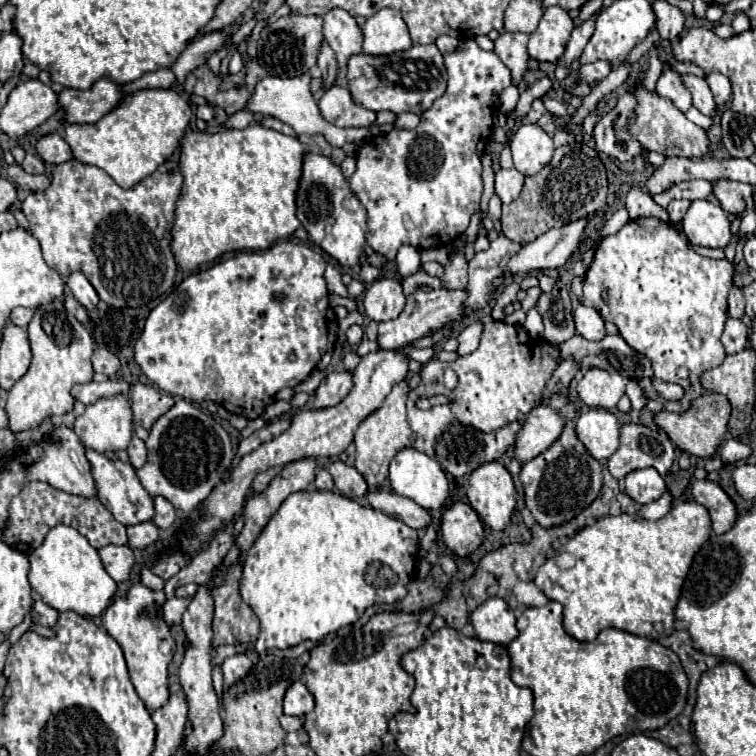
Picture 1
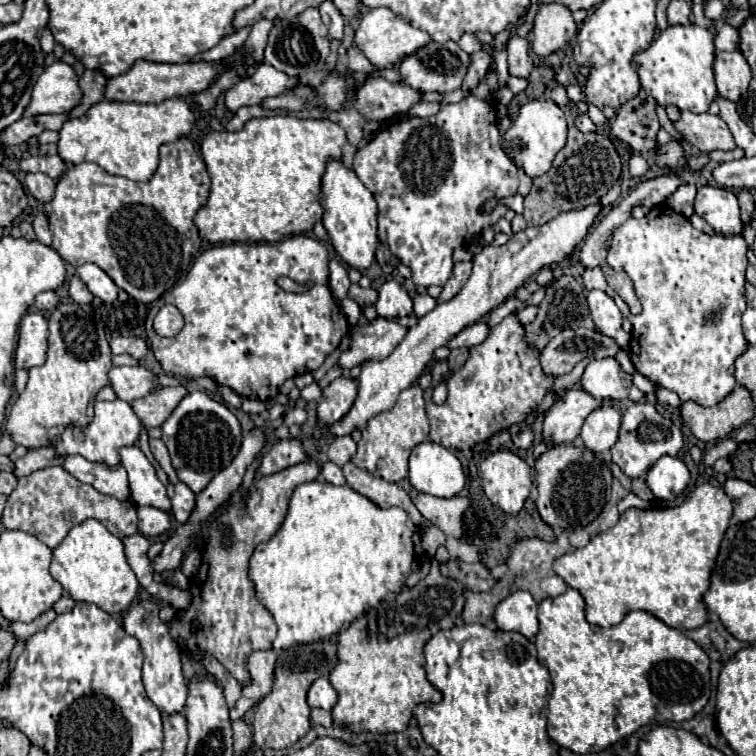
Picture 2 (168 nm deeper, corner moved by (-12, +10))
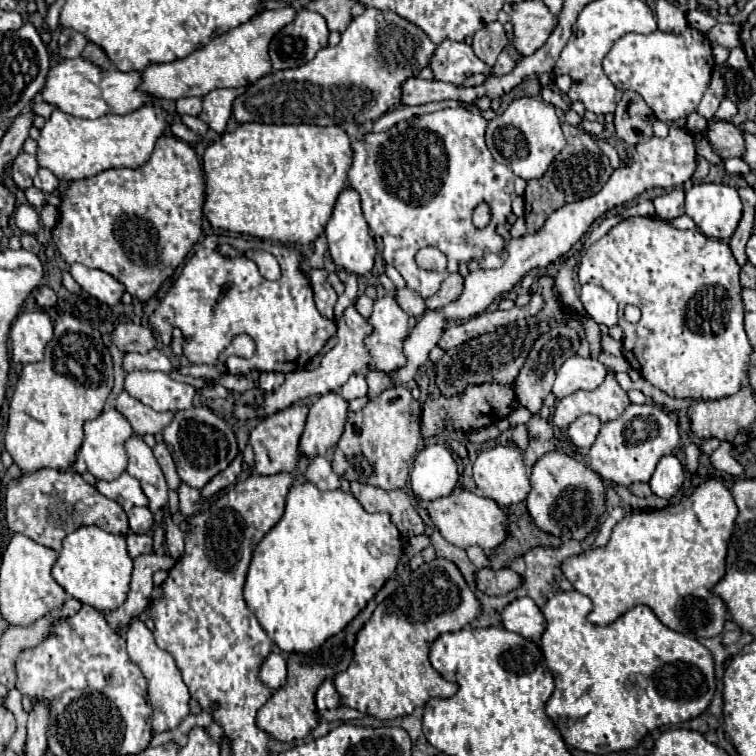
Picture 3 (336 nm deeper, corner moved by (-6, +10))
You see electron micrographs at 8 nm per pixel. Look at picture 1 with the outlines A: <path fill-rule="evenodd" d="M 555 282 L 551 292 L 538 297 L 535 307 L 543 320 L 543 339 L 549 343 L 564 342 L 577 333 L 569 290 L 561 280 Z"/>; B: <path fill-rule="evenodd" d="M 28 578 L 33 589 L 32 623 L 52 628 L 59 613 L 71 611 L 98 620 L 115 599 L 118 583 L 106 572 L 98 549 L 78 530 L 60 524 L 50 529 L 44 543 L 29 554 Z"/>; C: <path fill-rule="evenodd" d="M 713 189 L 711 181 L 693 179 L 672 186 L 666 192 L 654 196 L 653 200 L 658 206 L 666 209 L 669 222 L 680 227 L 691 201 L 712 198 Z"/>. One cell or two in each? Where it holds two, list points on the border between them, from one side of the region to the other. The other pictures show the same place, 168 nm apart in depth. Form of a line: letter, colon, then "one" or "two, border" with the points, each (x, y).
A: one
B: two, border (33, 593), (35, 592), (58, 613)
C: two, border (690, 201), (684, 198), (674, 198), (664, 208)

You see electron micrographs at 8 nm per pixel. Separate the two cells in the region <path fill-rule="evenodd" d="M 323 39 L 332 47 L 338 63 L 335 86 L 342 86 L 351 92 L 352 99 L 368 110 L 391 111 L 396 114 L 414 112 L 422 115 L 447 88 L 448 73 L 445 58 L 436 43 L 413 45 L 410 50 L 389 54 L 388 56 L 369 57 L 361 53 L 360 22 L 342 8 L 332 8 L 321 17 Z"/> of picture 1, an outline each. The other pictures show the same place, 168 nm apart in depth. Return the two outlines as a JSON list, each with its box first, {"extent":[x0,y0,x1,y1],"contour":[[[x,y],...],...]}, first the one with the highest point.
[{"extent":[321,8,361,88],"contour":[[[332,8],[321,17],[323,21],[323,39],[332,47],[338,63],[338,75],[335,86],[347,88],[347,65],[350,58],[361,53],[360,22],[342,8]]]},{"extent":[347,43,447,115],"contour":[[[436,43],[413,45],[410,50],[388,56],[369,57],[358,53],[350,58],[347,65],[347,90],[351,92],[352,99],[376,114],[388,110],[398,115],[403,112],[422,115],[444,95],[447,80],[445,58]]]}]

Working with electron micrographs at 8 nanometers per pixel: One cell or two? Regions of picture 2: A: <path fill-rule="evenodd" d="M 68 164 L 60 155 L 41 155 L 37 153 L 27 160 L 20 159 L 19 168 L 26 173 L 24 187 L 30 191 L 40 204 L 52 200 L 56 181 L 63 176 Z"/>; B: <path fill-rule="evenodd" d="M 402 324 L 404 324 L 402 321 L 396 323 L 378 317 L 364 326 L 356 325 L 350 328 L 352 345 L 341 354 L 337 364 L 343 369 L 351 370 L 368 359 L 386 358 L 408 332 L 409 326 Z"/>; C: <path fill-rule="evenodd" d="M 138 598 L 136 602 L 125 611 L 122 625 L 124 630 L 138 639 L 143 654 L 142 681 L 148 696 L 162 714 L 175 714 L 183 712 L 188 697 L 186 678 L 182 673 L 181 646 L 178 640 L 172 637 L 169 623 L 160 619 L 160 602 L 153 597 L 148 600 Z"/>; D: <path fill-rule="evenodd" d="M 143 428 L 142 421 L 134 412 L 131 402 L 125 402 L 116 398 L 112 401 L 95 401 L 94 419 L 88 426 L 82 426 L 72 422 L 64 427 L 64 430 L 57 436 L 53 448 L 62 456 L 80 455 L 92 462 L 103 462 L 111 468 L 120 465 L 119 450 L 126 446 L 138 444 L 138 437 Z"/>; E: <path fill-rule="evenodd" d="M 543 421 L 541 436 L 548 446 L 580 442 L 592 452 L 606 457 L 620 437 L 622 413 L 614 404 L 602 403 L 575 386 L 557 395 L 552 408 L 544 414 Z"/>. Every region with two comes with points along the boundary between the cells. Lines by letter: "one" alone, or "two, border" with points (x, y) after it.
A: two, border (26, 173), (29, 171), (42, 171), (55, 181)
B: one
C: one
D: one
E: two, border (603, 403), (585, 418), (578, 434), (578, 441)

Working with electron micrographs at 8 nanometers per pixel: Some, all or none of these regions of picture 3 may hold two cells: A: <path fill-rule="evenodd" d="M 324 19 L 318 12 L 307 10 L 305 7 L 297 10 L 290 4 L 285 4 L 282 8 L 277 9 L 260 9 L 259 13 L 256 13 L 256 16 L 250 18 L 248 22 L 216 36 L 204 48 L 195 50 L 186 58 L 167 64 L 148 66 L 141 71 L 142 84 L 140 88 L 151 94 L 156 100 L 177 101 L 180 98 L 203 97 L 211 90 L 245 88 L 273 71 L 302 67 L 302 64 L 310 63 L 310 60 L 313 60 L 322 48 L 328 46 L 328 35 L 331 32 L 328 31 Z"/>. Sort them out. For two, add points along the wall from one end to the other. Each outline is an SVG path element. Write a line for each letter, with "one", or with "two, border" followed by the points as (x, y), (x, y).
A: two, border (298, 10), (294, 18), (284, 25), (271, 38), (268, 44), (268, 54), (273, 70)

